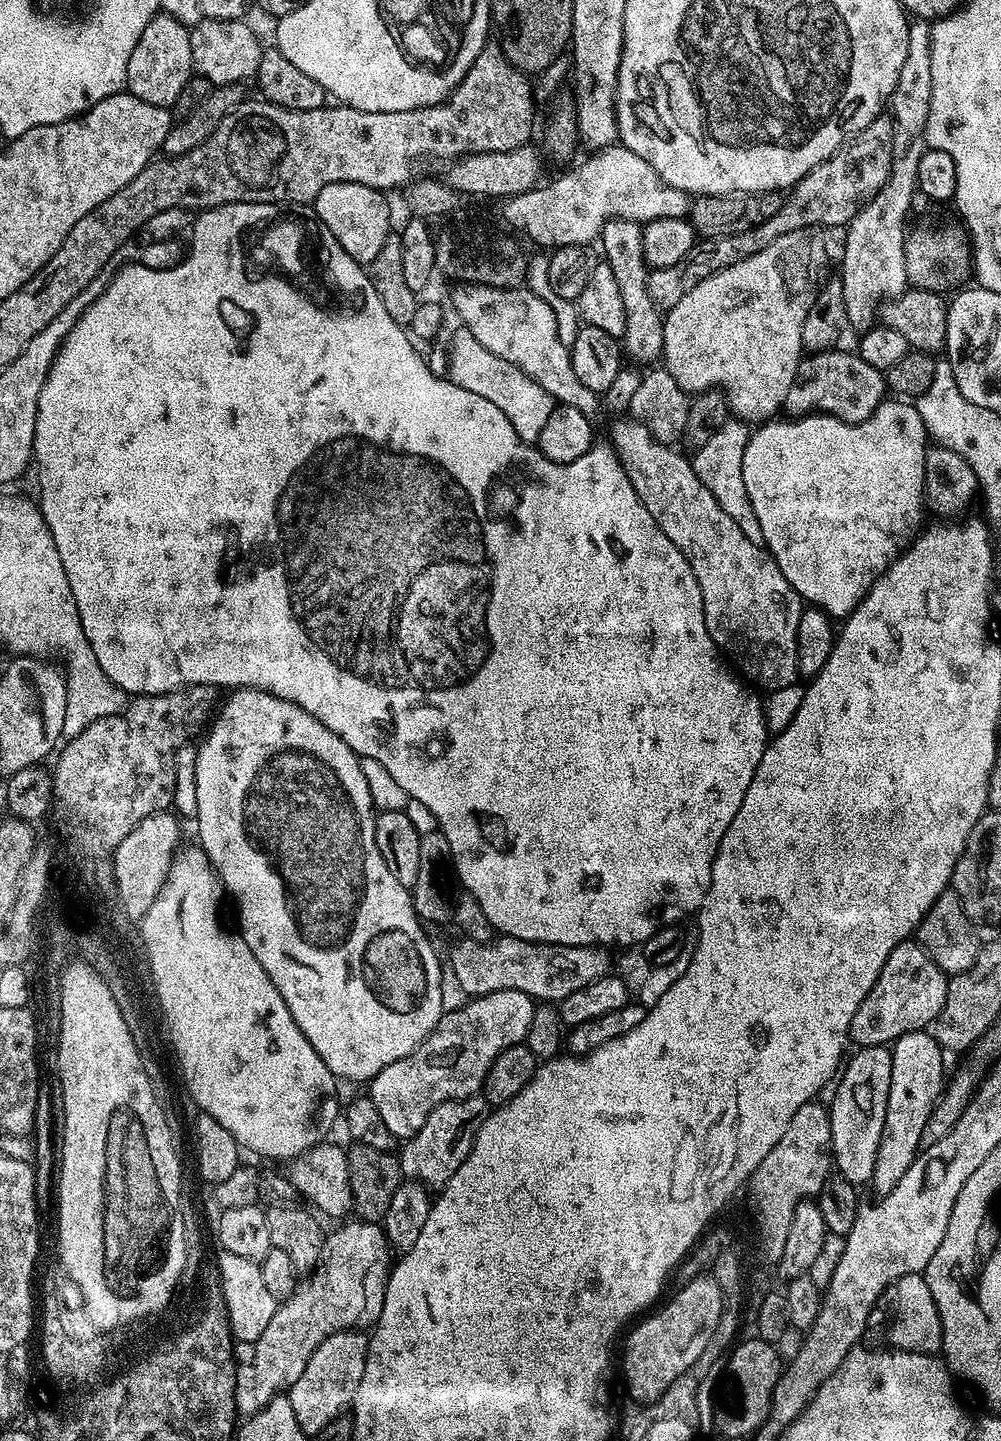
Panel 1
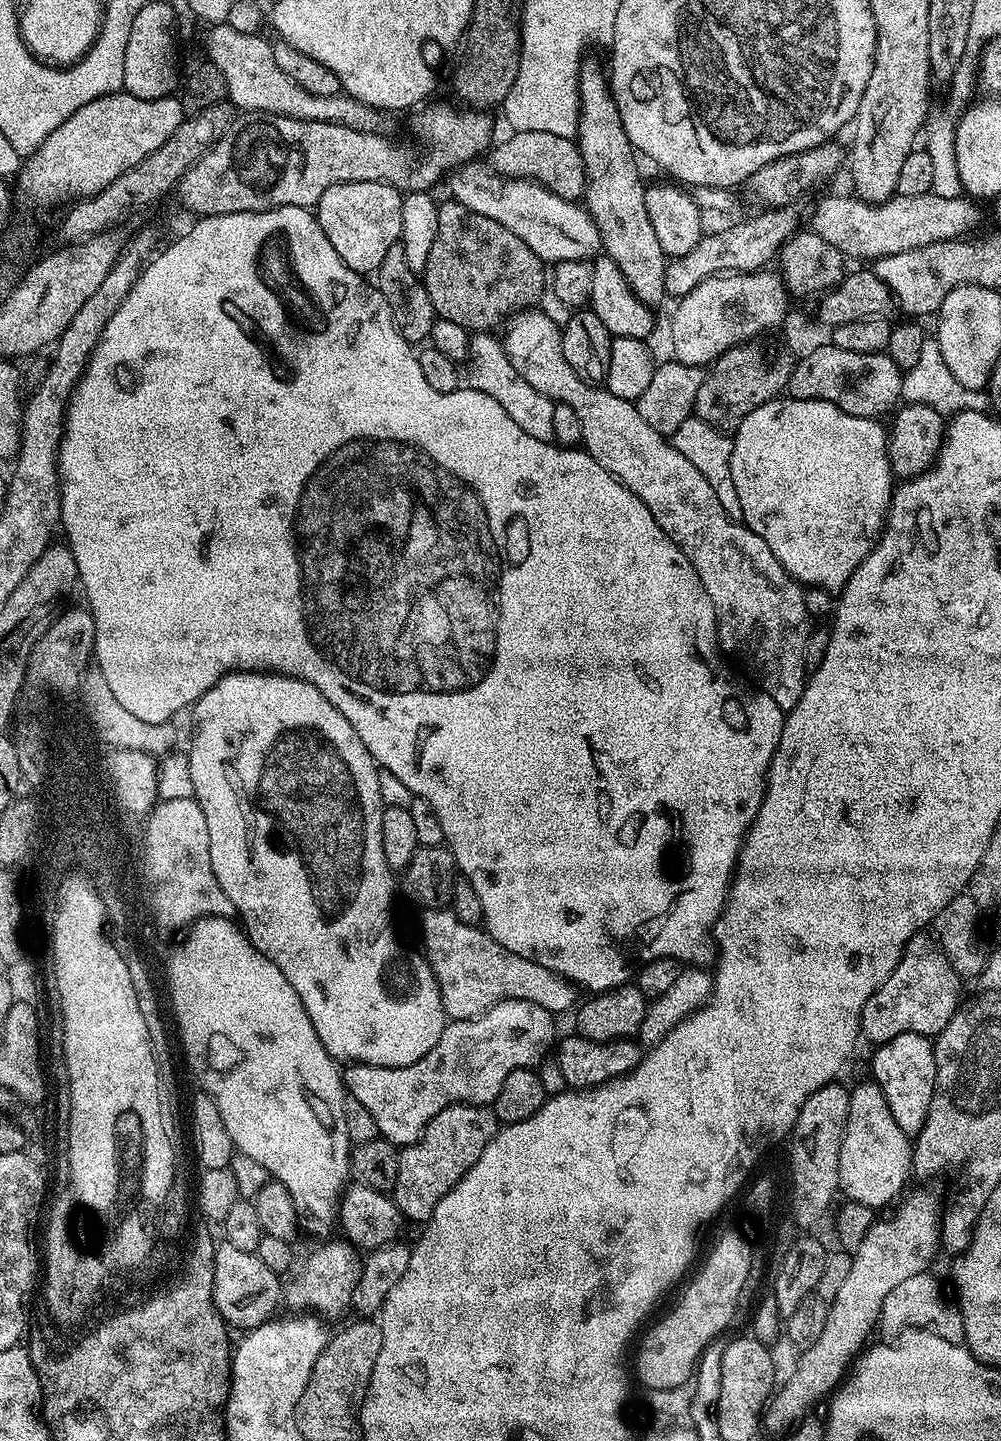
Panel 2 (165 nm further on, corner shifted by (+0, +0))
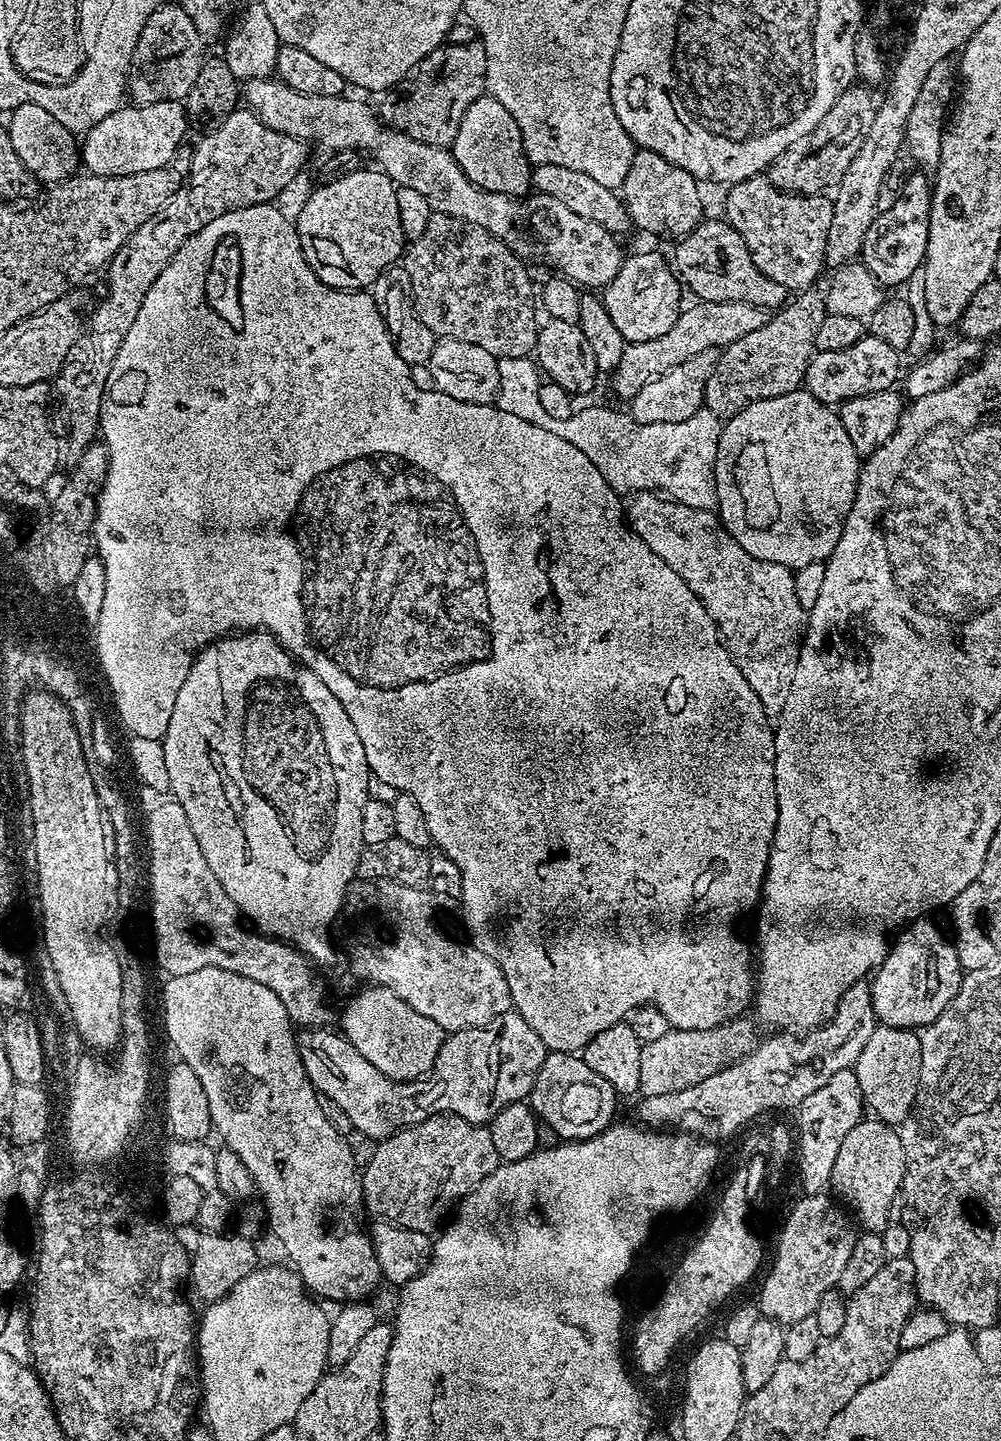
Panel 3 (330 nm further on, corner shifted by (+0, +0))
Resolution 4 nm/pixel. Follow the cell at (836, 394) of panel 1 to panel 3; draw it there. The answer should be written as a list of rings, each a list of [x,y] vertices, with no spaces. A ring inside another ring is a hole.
[[[865,334],[854,346],[846,350],[832,350],[830,352],[816,352],[809,362],[805,372],[803,387],[816,400],[829,406],[845,404],[850,398],[862,398],[866,394],[882,392],[893,387],[892,384],[901,379],[901,353],[894,350],[882,338]]]

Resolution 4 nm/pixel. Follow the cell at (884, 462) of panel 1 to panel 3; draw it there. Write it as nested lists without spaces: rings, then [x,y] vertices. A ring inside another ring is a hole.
[[[797,390],[782,394],[781,397],[754,402],[752,405],[745,406],[740,413],[728,418],[721,430],[716,462],[716,508],[720,521],[724,524],[726,531],[742,546],[742,550],[746,550],[746,554],[759,560],[781,564],[793,570],[802,568],[810,562],[827,561],[842,534],[844,520],[848,517],[848,512],[856,500],[856,488],[860,481],[861,467],[862,457],[854,450],[854,442],[850,440],[846,426],[842,426],[839,415],[829,405],[814,399],[807,390]]]

